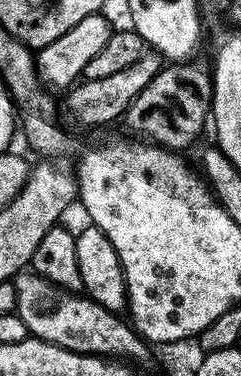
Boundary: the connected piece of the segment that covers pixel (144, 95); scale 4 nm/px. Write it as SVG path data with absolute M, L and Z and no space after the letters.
M174 62L163 67L162 71L156 74L153 82L132 102L132 106L127 110L124 117L124 124L131 128L133 135L138 138L145 138L153 142L159 148L169 148L171 150L183 150L189 144L194 144L198 140L198 135L202 131L207 131L208 121L212 116L212 101L214 99L214 86L212 76L198 65L198 62Z

